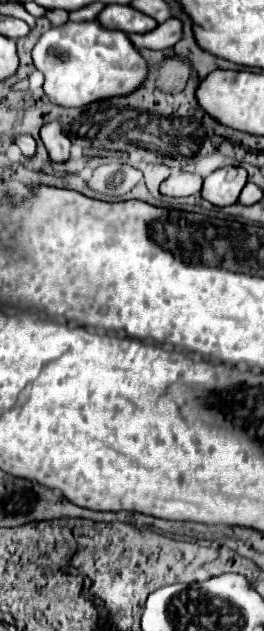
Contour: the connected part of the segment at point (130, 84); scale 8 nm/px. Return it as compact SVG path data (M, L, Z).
M97 20L67 22L47 30L33 48L33 64L45 76L45 94L63 108L79 108L113 96L129 96L147 76L147 62L133 48L129 36L119 30L105 30Z

